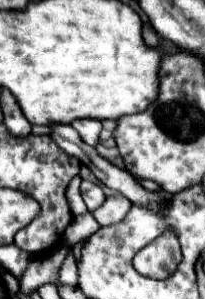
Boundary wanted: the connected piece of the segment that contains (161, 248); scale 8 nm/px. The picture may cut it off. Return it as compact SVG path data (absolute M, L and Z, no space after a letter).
M164 233L134 255L134 267L146 277L164 279L176 271L180 257L180 243L176 235Z

